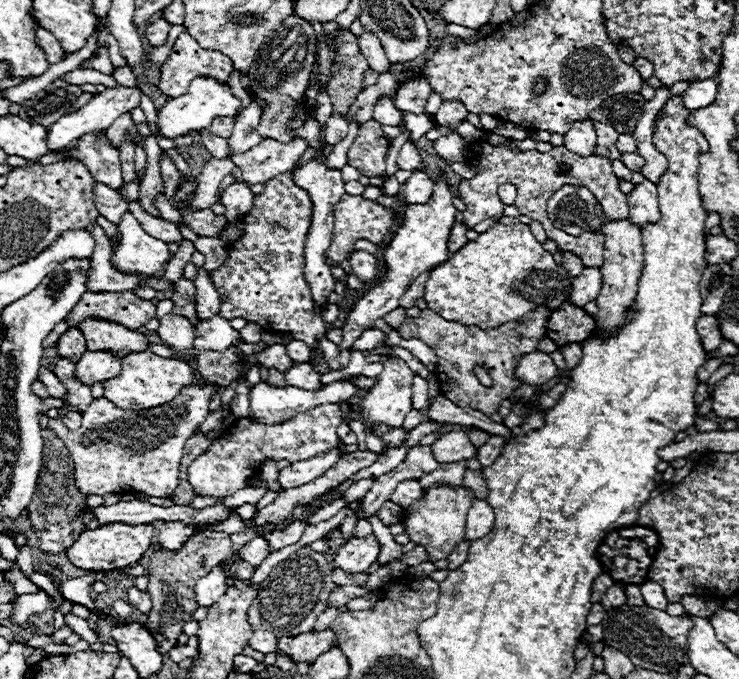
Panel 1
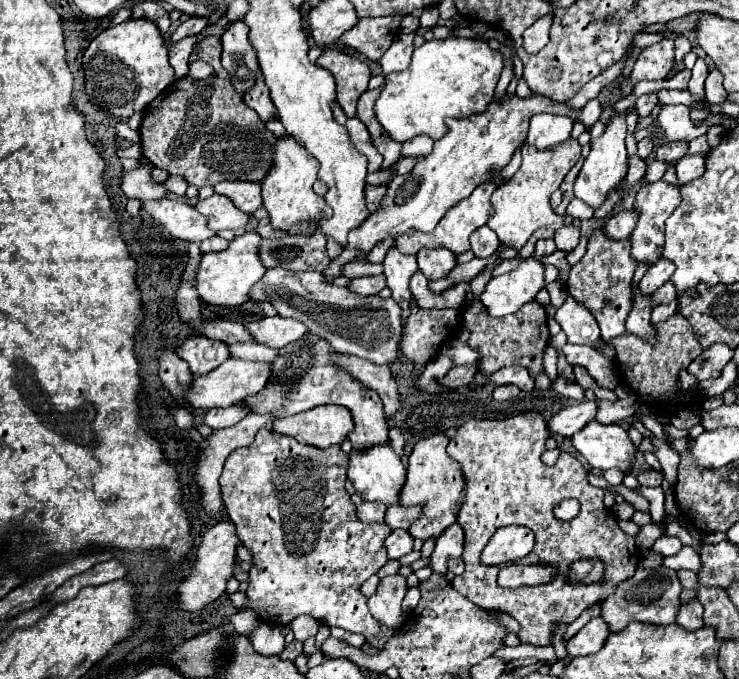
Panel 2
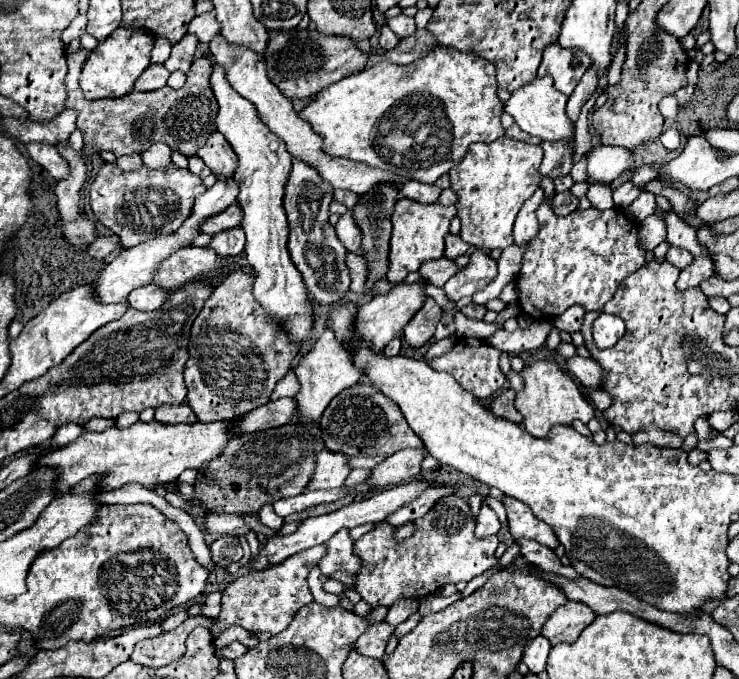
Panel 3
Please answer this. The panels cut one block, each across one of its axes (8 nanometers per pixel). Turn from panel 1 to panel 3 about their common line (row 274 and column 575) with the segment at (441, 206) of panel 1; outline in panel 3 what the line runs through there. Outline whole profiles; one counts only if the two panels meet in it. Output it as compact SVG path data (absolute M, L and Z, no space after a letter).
M536 360L536 362L524 366L520 376L524 378L524 388L520 392L516 392L514 404L516 404L516 410L524 416L524 420L522 420L524 428L532 436L544 438L550 432L550 428L556 424L570 426L572 420L582 420L584 424L588 424L588 420L594 418L592 404L582 396L578 384L556 362Z

